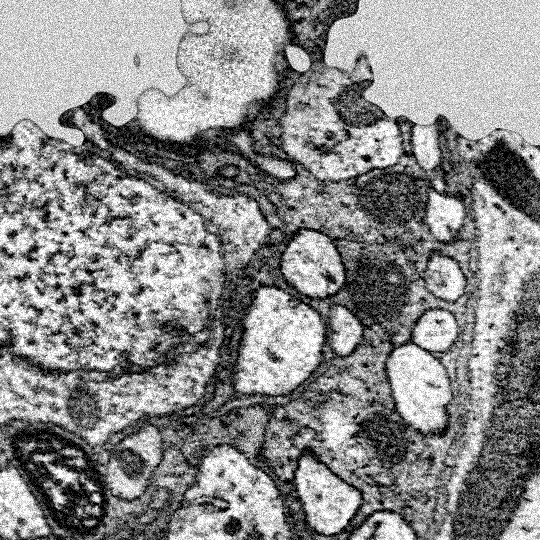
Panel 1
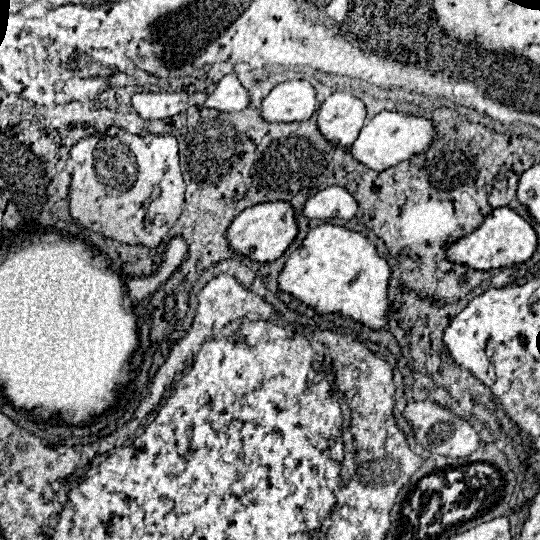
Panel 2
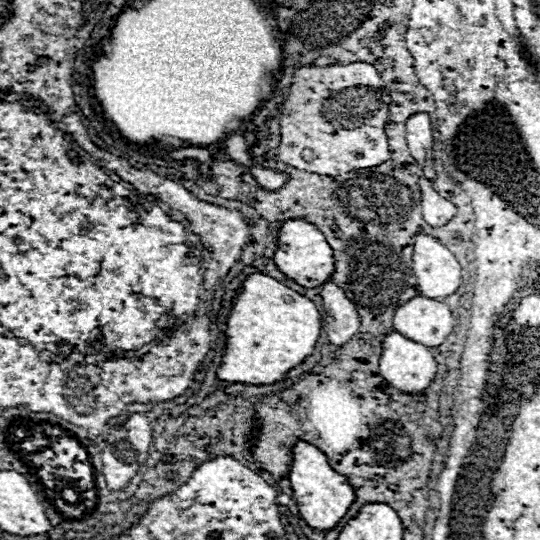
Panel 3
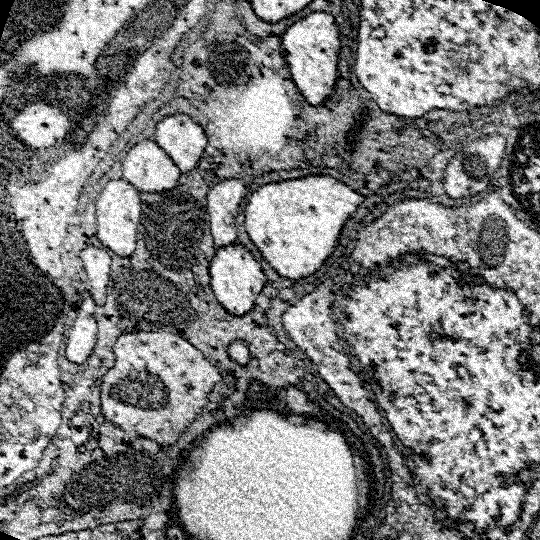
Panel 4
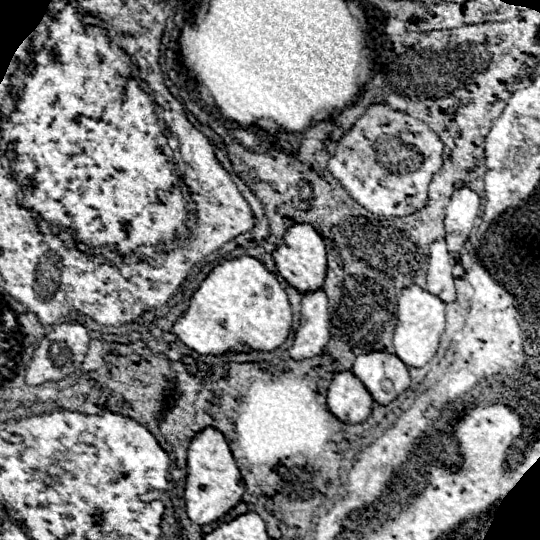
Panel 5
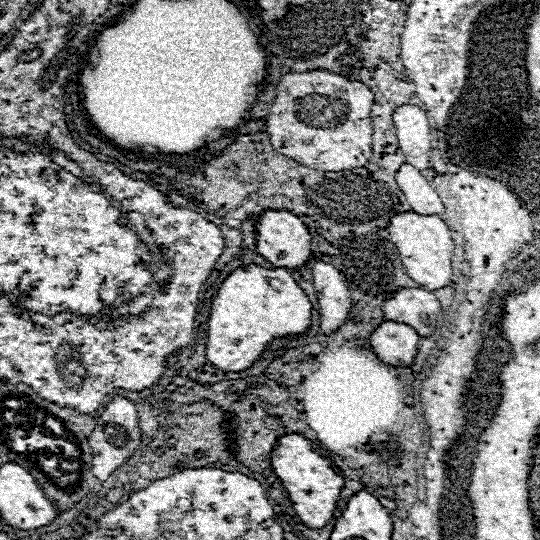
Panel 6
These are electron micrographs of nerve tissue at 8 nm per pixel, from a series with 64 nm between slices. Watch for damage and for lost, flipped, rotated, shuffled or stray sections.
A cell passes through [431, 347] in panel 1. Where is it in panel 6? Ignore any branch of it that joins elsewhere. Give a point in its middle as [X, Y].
[417, 307]

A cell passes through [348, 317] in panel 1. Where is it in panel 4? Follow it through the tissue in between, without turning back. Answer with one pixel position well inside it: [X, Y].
[223, 198]

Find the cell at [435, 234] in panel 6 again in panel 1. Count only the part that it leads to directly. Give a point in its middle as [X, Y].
[444, 278]

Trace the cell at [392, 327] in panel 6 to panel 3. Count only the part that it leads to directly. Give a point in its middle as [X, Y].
[410, 366]

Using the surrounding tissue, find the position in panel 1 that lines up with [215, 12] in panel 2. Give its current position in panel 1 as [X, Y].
[521, 188]

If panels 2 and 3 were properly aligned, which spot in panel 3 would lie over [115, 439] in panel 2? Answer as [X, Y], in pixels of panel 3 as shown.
[86, 134]

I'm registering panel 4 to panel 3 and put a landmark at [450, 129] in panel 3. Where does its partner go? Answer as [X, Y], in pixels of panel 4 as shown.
[49, 330]

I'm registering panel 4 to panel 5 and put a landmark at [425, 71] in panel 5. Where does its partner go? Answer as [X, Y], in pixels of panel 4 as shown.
[129, 479]

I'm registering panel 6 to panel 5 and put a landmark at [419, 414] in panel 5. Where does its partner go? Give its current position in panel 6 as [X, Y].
[468, 332]

